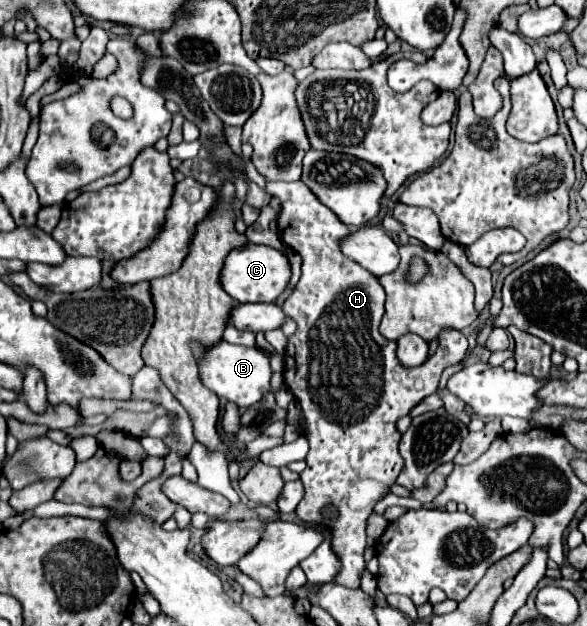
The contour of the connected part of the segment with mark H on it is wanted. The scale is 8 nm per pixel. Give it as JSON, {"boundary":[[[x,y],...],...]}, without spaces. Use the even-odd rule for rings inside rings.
{"boundary":[[[267,182],[267,192],[269,192],[269,196],[275,196],[275,198],[281,200],[281,212],[279,212],[279,218],[277,218],[277,226],[279,226],[279,232],[281,232],[281,240],[283,240],[293,252],[297,252],[297,254],[301,256],[301,260],[303,260],[303,264],[301,264],[301,272],[303,272],[303,274],[301,274],[301,278],[299,278],[299,282],[297,282],[297,286],[295,286],[295,292],[293,292],[293,294],[285,300],[285,304],[283,304],[283,312],[285,312],[287,316],[291,316],[291,318],[297,322],[297,330],[295,330],[293,336],[289,336],[287,350],[285,350],[285,374],[283,374],[283,380],[285,380],[285,386],[291,390],[291,394],[297,398],[297,402],[299,402],[299,406],[301,406],[301,410],[303,410],[303,418],[305,418],[305,432],[303,432],[303,436],[305,436],[307,442],[309,442],[309,454],[307,454],[307,458],[305,458],[307,468],[301,472],[301,482],[303,482],[303,486],[305,486],[305,496],[303,496],[303,500],[299,502],[295,514],[297,514],[297,518],[299,518],[303,524],[309,524],[309,526],[317,526],[317,524],[325,524],[325,522],[331,524],[331,526],[327,528],[329,534],[331,534],[331,548],[333,548],[333,552],[337,554],[337,558],[339,558],[339,562],[341,562],[341,570],[335,574],[335,580],[333,580],[333,582],[339,584],[339,586],[351,588],[351,590],[359,590],[359,586],[361,586],[361,574],[363,574],[363,570],[365,570],[365,560],[363,560],[363,548],[365,548],[365,520],[367,520],[369,514],[373,512],[373,506],[375,506],[385,494],[389,494],[389,486],[397,480],[397,476],[399,476],[399,472],[401,472],[401,468],[403,468],[403,458],[399,456],[399,450],[397,450],[399,440],[401,440],[401,432],[397,430],[397,420],[403,418],[403,416],[407,416],[407,414],[409,414],[409,412],[411,412],[425,396],[429,396],[429,394],[433,394],[433,392],[437,390],[437,386],[439,386],[439,376],[441,376],[441,372],[443,372],[447,366],[457,364],[457,362],[461,362],[461,360],[465,358],[465,352],[467,352],[467,338],[465,338],[459,330],[440,332],[439,348],[437,348],[437,352],[435,352],[433,356],[429,356],[421,366],[405,368],[405,366],[397,360],[397,344],[395,344],[393,340],[387,340],[387,338],[383,338],[383,336],[379,334],[379,322],[381,322],[381,316],[383,316],[383,312],[385,312],[385,290],[381,288],[381,284],[377,282],[377,278],[375,278],[373,274],[369,274],[365,268],[357,266],[357,262],[345,258],[345,256],[341,254],[341,250],[339,250],[339,238],[341,238],[343,234],[347,234],[349,228],[347,228],[345,224],[341,224],[341,220],[339,220],[327,206],[323,206],[323,204],[317,200],[317,196],[315,196],[303,182]],[[327,504],[337,506],[339,516],[337,516],[335,520],[321,520],[321,512],[319,512],[319,510],[321,510],[321,506],[327,506]]]}

